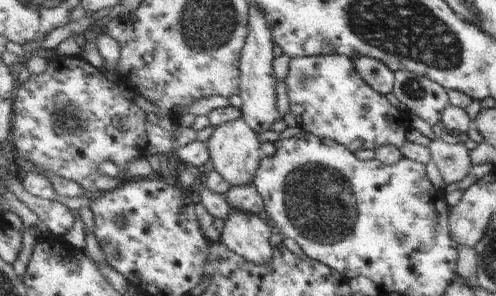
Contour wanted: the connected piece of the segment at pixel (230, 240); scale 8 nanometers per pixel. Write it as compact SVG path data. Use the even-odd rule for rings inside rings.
M233 212L227 218L219 240L245 260L257 266L269 266L271 260L275 260L271 236L271 228L257 214Z

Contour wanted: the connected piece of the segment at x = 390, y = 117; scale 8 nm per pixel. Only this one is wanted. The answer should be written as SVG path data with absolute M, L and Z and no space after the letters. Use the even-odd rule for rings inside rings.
M333 54L291 60L285 84L291 96L291 112L307 134L337 140L353 152L359 148L377 150L379 146L403 148L403 144L407 144L411 126L409 120L401 118L407 112L389 104L385 94L367 84L355 66L355 60L349 56Z

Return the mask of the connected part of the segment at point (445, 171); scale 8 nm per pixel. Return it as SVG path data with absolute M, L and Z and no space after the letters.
M449 136L441 140L433 140L429 150L431 150L433 162L439 166L447 184L461 182L463 178L469 176L471 168L475 166L471 164L469 150L463 144L459 144L459 140L451 140Z

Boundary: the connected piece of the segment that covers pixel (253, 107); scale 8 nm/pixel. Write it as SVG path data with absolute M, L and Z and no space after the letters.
M259 6L251 8L251 34L247 38L247 46L243 50L243 60L241 60L241 112L243 120L261 136L263 132L271 132L273 124L283 118L283 112L279 110L279 90L277 90L277 78L273 70L273 56L275 56L275 40L273 32L269 28L269 22L265 14L261 12Z

